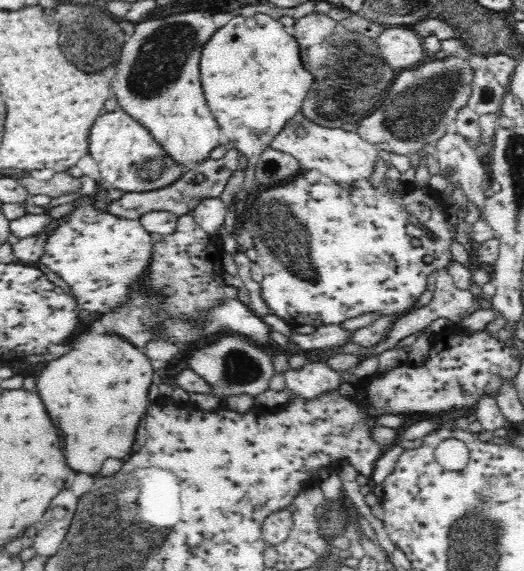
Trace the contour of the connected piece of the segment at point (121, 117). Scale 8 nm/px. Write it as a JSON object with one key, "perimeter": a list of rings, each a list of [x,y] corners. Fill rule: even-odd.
{"perimeter":[[[114,110],[96,120],[90,134],[90,152],[96,164],[100,166],[102,180],[110,182],[114,188],[128,192],[146,192],[160,190],[161,187],[172,186],[189,169],[190,166],[180,166],[169,158],[168,152],[160,148],[152,134],[138,124],[124,110]]]}

